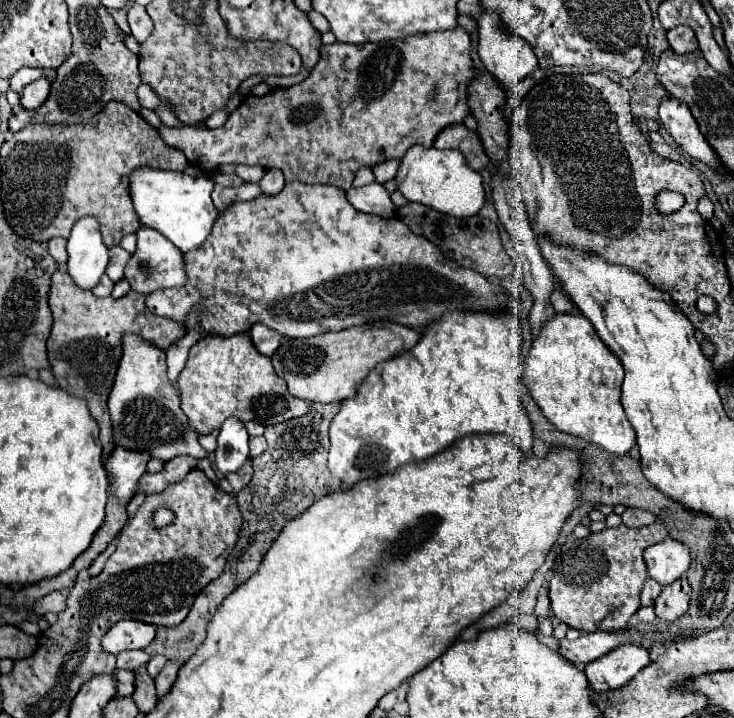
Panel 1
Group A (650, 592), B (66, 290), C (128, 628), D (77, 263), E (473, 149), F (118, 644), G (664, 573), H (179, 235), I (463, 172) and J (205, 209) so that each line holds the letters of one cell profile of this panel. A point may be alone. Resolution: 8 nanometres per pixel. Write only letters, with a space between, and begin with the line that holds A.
A
B
C F
D
E
G
H J
I

